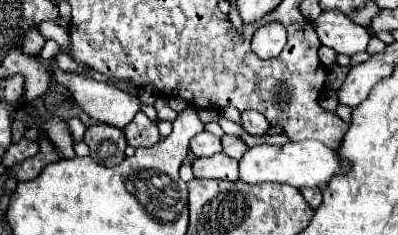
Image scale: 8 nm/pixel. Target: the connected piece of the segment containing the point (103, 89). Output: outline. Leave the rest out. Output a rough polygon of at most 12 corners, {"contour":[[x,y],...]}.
{"contour":[[49,59],[53,79],[91,119],[123,129],[139,97],[63,71]]}

